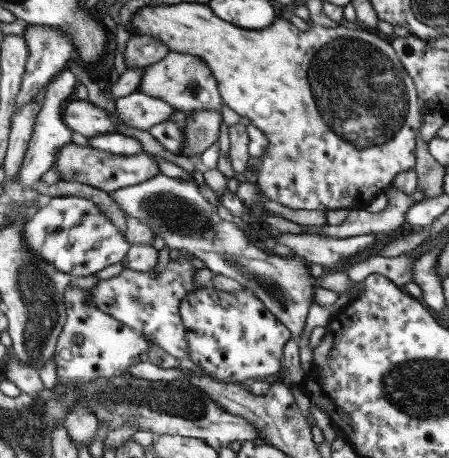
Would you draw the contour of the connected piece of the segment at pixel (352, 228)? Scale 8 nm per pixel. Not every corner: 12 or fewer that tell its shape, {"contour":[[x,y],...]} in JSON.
{"contour":[[389,190],[389,206],[377,213],[356,210],[321,234],[351,238],[402,230],[406,214],[423,198]]}

